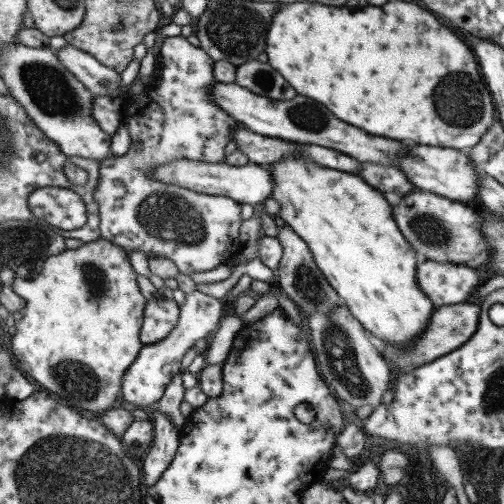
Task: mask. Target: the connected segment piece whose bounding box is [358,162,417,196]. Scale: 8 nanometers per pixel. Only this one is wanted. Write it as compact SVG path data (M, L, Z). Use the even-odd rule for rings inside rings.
M360 162L360 172L358 176L364 176L364 180L368 180L368 184L372 185L379 192L400 193L401 196L408 195L414 188L408 178L392 168L392 166L384 166L384 164L370 164L370 162Z

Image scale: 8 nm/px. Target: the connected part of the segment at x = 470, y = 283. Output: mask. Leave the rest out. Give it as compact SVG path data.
M433 260L419 262L416 279L437 307L475 301L482 284L478 268Z

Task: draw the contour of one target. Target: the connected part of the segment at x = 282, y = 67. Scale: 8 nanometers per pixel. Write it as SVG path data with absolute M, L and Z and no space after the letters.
M314 2L284 4L274 16L268 38L267 52L272 66L304 96L328 104L340 120L364 128L374 136L464 152L482 141L495 122L495 104L478 72L472 50L452 30L442 26L434 14L416 4L388 2L386 12L384 6L366 6L354 12L354 16L350 8L332 8Z

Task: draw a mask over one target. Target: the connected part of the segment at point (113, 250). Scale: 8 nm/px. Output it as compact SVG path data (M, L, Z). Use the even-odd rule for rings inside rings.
M100 238L94 242L84 244L82 248L75 251L66 250L58 256L51 256L46 264L44 270L36 279L22 279L17 278L13 284L15 291L15 298L24 298L27 301L27 308L25 315L16 323L17 333L13 336L13 354L18 361L18 366L26 370L30 376L36 378L42 386L46 386L48 390L56 392L60 398L71 404L72 408L78 411L92 410L92 412L108 412L111 409L117 408L124 396L124 380L136 360L139 359L140 352L147 346L143 342L143 328L147 316L148 298L142 294L140 284L138 284L138 275L135 265L129 252L120 244L116 244L106 238Z

